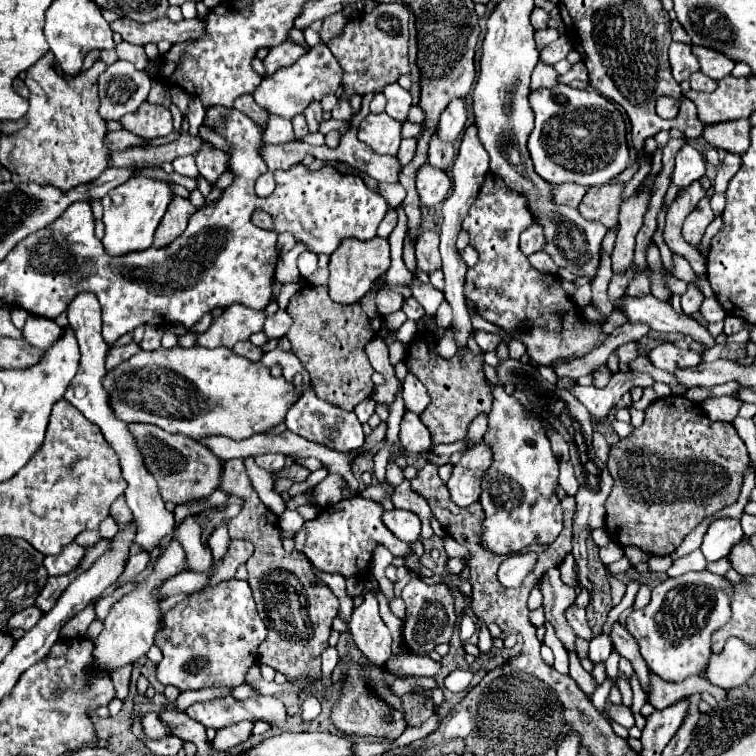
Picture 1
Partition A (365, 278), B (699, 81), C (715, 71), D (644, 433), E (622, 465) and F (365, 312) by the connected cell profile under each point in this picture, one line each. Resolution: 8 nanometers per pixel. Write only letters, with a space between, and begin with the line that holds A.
A
B
C
D E
F

